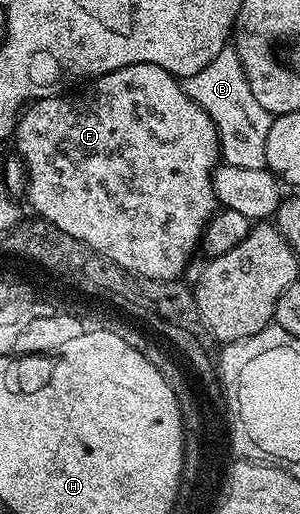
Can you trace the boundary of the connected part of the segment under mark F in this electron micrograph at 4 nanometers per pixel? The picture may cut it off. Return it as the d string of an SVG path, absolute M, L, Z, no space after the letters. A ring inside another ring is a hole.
M131 64L127 68L101 74L88 84L72 92L58 94L56 98L38 98L18 117L16 138L17 154L25 161L25 174L29 177L29 202L33 205L32 213L36 217L53 223L69 236L75 236L75 240L87 244L105 261L114 262L130 274L165 282L182 277L180 274L184 272L189 257L198 253L207 224L219 209L213 187L213 171L219 165L221 144L217 140L217 129L211 116L207 116L207 112L199 104L195 104L191 96L187 96L184 85L171 72L159 68L159 64Z

